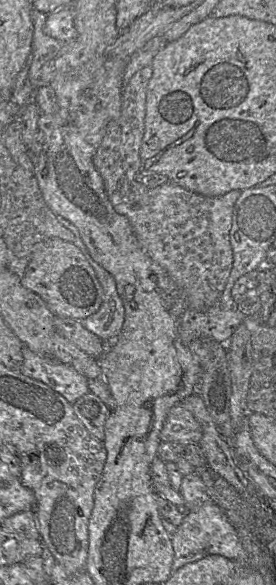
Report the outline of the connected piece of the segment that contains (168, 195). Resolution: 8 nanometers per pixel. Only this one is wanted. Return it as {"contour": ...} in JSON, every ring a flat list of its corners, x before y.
{"contour":[[152,65,143,67,123,87,120,114,118,118,108,123,103,139,93,157,93,165,103,179,113,209,128,219,147,254,174,280,184,296,187,309,206,311,221,297,232,269,233,251,229,233,234,205,241,191,232,190,222,196,207,197,170,182,150,188,136,180,136,174,141,170,140,149,145,127,146,90,152,72]]}

